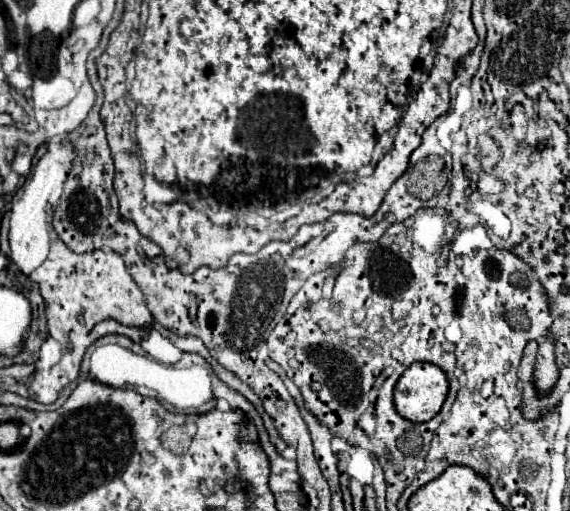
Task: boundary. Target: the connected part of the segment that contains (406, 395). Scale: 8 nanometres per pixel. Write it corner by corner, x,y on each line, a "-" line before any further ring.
415,362
403,372
395,386
395,408
411,422
427,422
441,410
447,390
449,382
439,366

